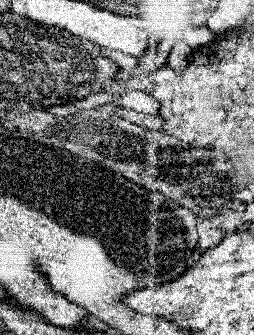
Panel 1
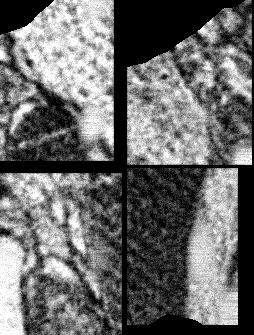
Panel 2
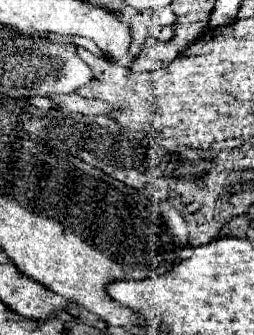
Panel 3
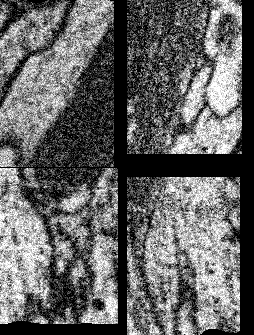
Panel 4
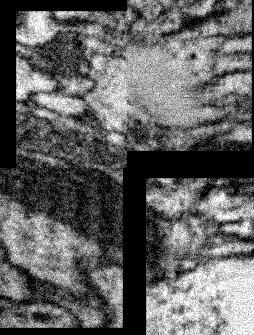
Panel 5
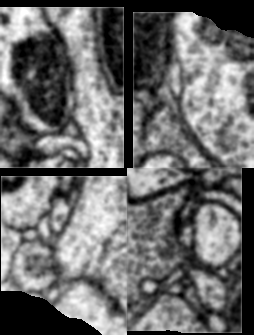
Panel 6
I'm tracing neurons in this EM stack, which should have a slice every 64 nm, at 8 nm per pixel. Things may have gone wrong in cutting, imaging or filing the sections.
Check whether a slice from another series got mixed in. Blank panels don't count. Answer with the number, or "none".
6

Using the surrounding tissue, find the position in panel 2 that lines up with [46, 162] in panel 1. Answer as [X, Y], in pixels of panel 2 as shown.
[138, 260]

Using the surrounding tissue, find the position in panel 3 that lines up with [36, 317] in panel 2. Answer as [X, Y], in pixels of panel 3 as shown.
[48, 41]

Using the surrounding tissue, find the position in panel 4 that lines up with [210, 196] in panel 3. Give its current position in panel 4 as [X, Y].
[99, 243]

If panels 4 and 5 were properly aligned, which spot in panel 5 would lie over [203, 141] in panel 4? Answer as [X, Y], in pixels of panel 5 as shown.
[123, 102]

